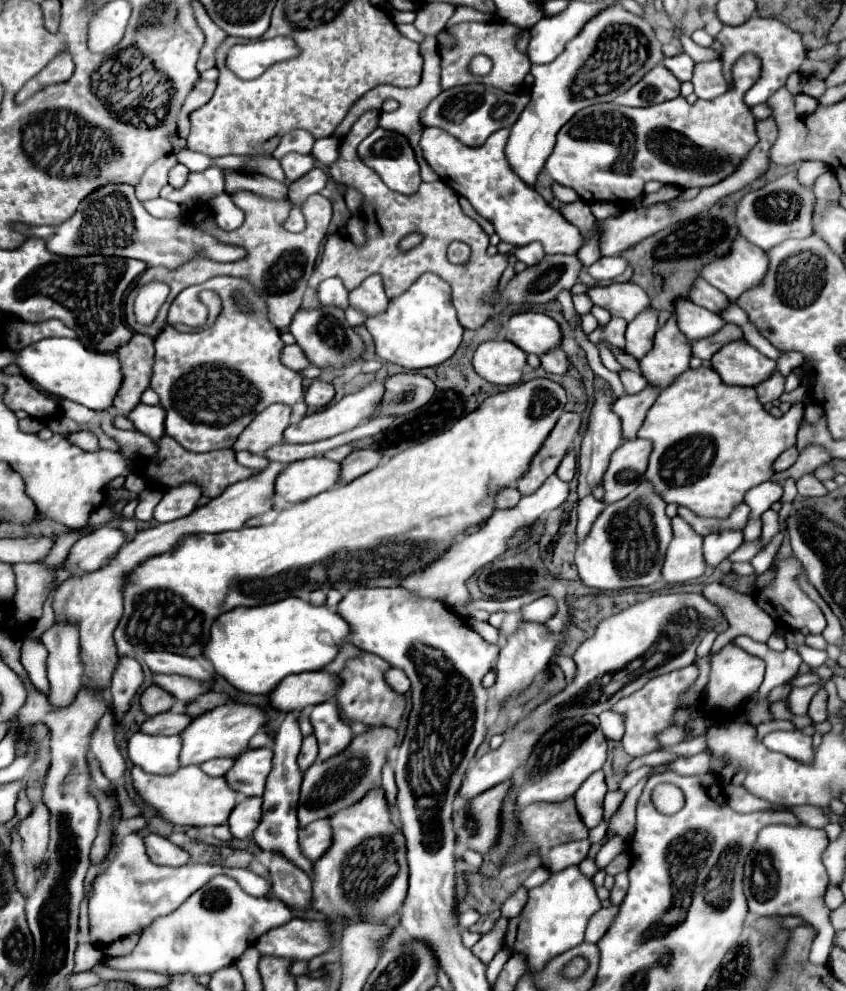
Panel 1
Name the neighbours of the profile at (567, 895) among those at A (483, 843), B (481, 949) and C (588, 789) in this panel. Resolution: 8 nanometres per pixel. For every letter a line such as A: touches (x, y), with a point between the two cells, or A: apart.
A: apart
B: touches (507, 932)
C: apart

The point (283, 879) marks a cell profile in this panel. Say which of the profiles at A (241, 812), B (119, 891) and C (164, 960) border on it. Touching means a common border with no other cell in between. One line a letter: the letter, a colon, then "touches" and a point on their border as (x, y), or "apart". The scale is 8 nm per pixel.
A: apart
B: touches (269, 883)
C: touches (282, 901)

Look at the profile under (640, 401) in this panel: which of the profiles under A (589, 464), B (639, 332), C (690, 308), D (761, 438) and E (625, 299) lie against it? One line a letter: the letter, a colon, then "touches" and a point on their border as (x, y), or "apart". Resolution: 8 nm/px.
A: touches (619, 419)
B: apart
C: apart
D: touches (647, 412)
E: apart

